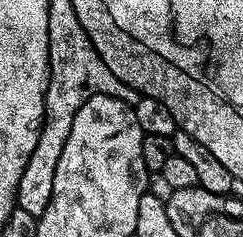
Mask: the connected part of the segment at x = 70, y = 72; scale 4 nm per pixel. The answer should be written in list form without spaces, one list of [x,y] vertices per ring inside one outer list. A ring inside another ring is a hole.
[[[81,24],[77,27],[77,43],[65,43],[65,47],[57,47],[57,39],[49,39],[49,71],[65,71],[65,75],[49,75],[45,119],[41,122],[39,141],[35,145],[35,153],[31,153],[27,161],[27,169],[23,169],[23,177],[19,177],[17,206],[27,209],[27,213],[32,215],[42,215],[51,201],[51,189],[55,189],[55,169],[59,166],[59,157],[63,157],[63,145],[67,145],[64,132],[71,129],[75,113],[79,113],[79,109],[89,99],[89,91],[125,91],[125,83],[107,69],[99,53],[96,52],[93,59],[89,59],[89,50],[92,48]],[[57,51],[61,51],[61,55],[57,55]],[[85,63],[97,63],[97,67],[89,71]],[[77,71],[81,71],[81,75],[77,75]],[[52,131],[58,131],[58,135],[49,135]]]

